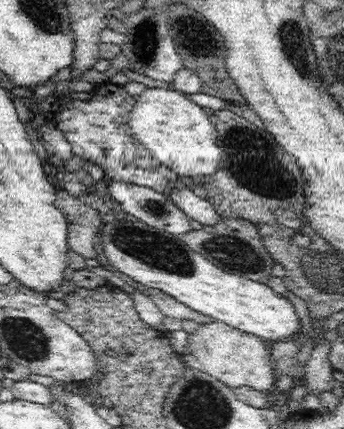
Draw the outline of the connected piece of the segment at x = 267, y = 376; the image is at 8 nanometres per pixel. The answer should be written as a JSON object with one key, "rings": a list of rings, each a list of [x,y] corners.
{"rings":[[[212,321],[187,337],[187,352],[202,365],[201,371],[213,376],[230,388],[250,386],[258,392],[275,391],[278,372],[274,368],[269,350],[259,336],[242,332],[222,321]]]}

